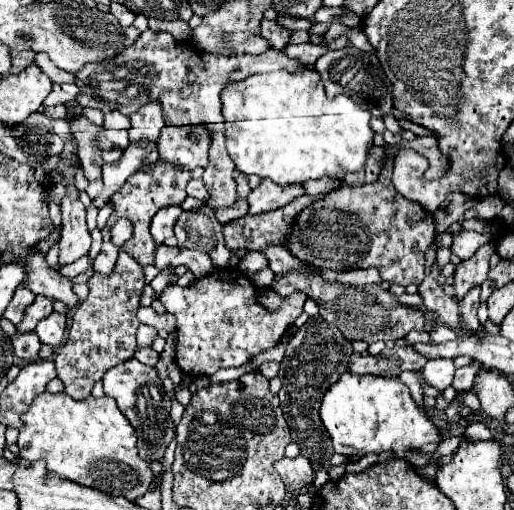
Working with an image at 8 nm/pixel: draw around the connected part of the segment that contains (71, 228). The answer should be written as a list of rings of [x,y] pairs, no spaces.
[[[75,140],[65,144],[63,150],[63,174],[67,180],[67,194],[61,200],[61,212],[63,212],[63,230],[61,230],[61,240],[59,240],[59,264],[67,266],[81,256],[85,256],[91,248],[91,236],[85,224],[85,206],[77,198],[77,188],[71,184],[73,180],[73,164],[71,156],[75,156]]]

